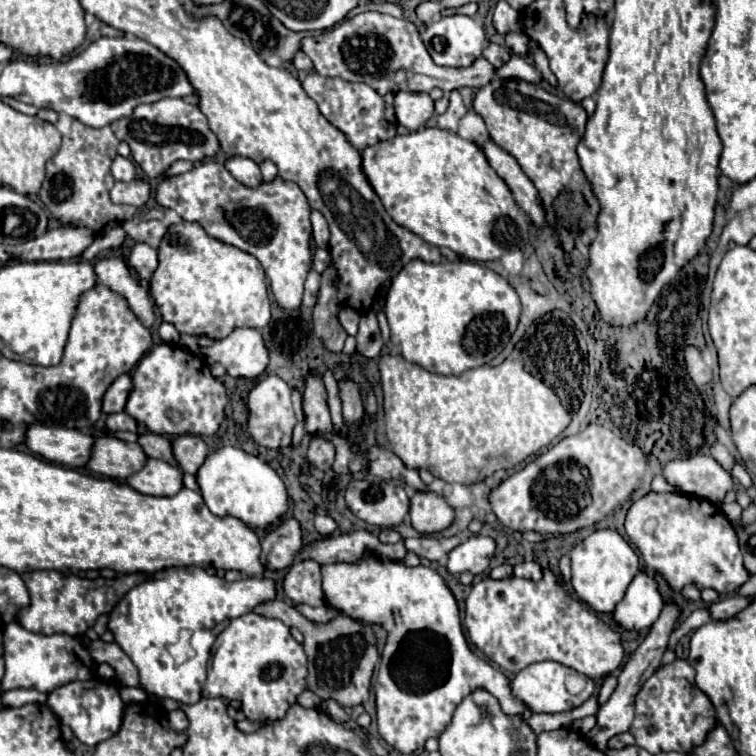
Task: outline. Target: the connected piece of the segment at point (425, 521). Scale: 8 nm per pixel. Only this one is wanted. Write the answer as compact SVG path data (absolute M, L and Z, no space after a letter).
M417 490L411 494L411 506L409 506L409 518L417 532L421 534L433 534L441 528L447 528L453 522L453 508L447 504L447 500L431 490Z

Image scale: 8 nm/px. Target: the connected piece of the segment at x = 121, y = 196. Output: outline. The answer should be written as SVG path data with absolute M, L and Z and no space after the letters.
M133 180L133 182L115 182L115 186L111 188L111 200L115 204L131 204L131 206L143 206L149 196L151 196L151 188L147 182L143 180Z

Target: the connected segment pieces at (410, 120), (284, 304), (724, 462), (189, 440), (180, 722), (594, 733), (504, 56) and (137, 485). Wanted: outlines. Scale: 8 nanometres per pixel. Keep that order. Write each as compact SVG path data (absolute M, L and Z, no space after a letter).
M397 92L395 112L399 124L409 130L419 130L435 114L433 98L425 92Z
M209 160L209 162L201 162L199 166L195 166L185 174L167 176L155 188L155 200L159 206L175 210L183 220L199 222L209 236L253 254L265 270L265 276L271 284L271 292L277 304L285 310L295 310L301 306L303 282L311 266L311 222L309 222L311 208L297 184L283 180L281 176L275 176L271 182L261 182L259 186L249 188L237 182L223 164Z
M715 442L715 444L711 446L711 456L713 456L725 470L731 470L731 466L733 466L733 458L731 458L729 450L727 450L721 442Z
M181 434L171 440L173 446L173 458L179 464L179 470L183 474L195 474L201 466L201 460L205 460L209 448L207 444L193 434Z
M173 710L173 712L169 712L169 724L171 724L173 730L177 730L177 732L187 730L187 726L189 726L187 716L185 716L185 712L181 712L181 710Z
M675 600L667 602L665 608L661 610L661 616L659 616L657 622L651 626L651 632L645 636L645 640L643 640L641 646L633 652L633 656L625 662L623 672L619 674L619 684L617 684L615 692L611 694L611 698L609 698L609 700L599 708L599 712L597 712L597 724L595 724L595 728L593 728L589 734L585 734L585 740L587 740L593 748L605 752L605 750L607 750L607 742L609 742L613 736L623 734L623 732L629 732L631 722L633 722L635 696L637 696L637 692L641 690L641 686L645 684L645 680L659 668L661 656L663 656L663 652L665 652L665 648L667 648L667 640L669 640L671 632L677 628L679 616L681 616L679 604L677 604Z
M489 44L489 46L485 48L483 56L485 56L495 68L499 68L499 66L503 66L503 64L507 64L507 62L511 60L511 52L509 52L505 46L499 46L499 44Z
M149 458L139 472L127 478L127 484L141 494L175 496L183 488L183 474L163 460Z

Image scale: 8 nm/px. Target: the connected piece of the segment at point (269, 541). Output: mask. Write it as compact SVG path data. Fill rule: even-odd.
M285 518L263 538L261 560L269 570L287 568L293 564L301 546L301 522L297 518Z

